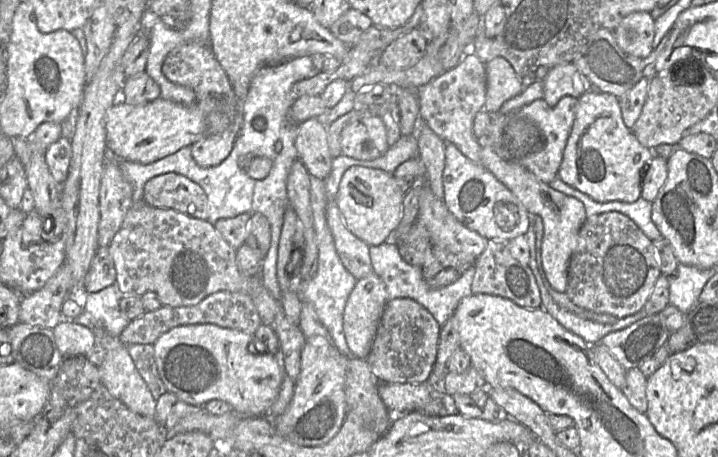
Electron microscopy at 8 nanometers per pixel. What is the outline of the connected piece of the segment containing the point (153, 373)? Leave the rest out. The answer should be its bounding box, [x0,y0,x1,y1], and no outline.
[126,344,167,400]

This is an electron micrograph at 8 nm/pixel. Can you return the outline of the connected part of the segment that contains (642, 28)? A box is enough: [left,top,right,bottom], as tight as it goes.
[613,12,655,58]

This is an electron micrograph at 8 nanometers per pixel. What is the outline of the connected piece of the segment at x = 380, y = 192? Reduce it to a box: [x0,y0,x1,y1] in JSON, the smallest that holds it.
[335,166,404,247]

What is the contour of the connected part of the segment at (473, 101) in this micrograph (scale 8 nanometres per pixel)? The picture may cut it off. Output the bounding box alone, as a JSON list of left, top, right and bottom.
[416,51,487,163]

